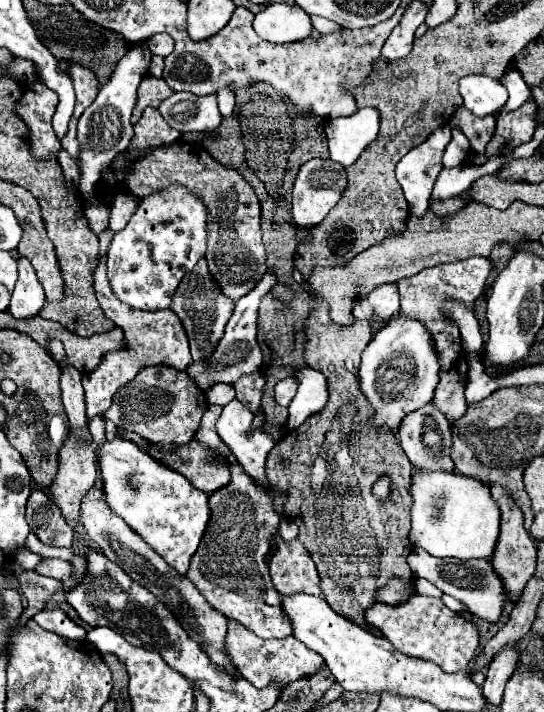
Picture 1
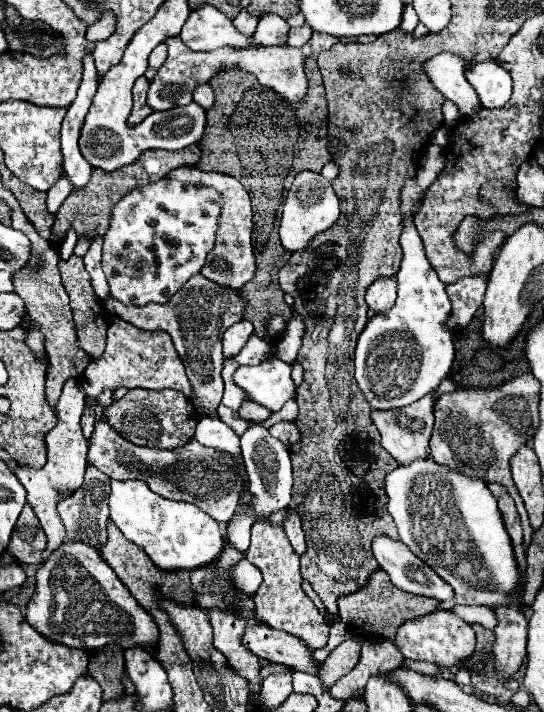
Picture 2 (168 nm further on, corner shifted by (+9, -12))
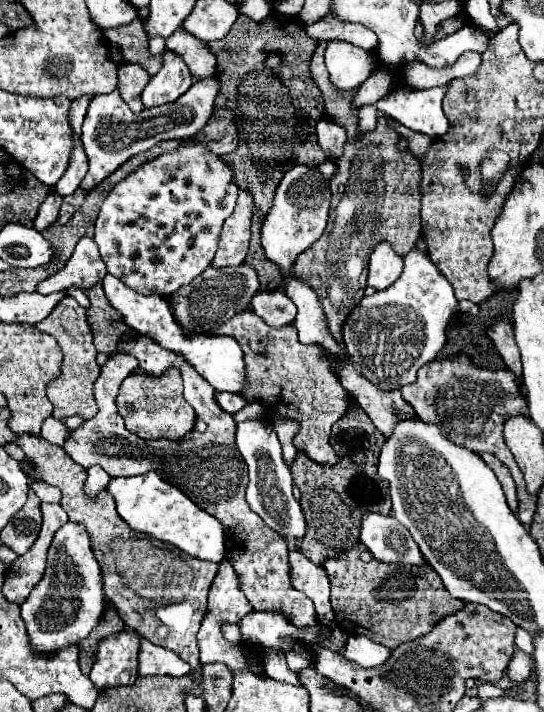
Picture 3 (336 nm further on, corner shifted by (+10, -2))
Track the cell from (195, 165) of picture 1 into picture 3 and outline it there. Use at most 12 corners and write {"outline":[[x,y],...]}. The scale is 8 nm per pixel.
{"outline":[[240,190],[224,222],[214,268],[240,266],[250,242],[252,196]]}

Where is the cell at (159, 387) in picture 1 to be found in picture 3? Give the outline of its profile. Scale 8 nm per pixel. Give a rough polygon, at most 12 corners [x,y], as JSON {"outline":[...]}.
{"outline":[[178,368],[130,374],[116,406],[144,440],[180,440],[196,422]]}

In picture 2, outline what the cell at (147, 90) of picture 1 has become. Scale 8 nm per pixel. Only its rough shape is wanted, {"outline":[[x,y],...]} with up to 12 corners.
{"outline":[[137,78],[129,126],[141,124],[153,112],[147,104],[149,80]]}

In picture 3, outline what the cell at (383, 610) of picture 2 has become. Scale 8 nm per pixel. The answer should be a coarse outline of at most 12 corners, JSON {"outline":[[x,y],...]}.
{"outline":[[322,566],[348,636],[396,648],[464,606],[430,566]]}

